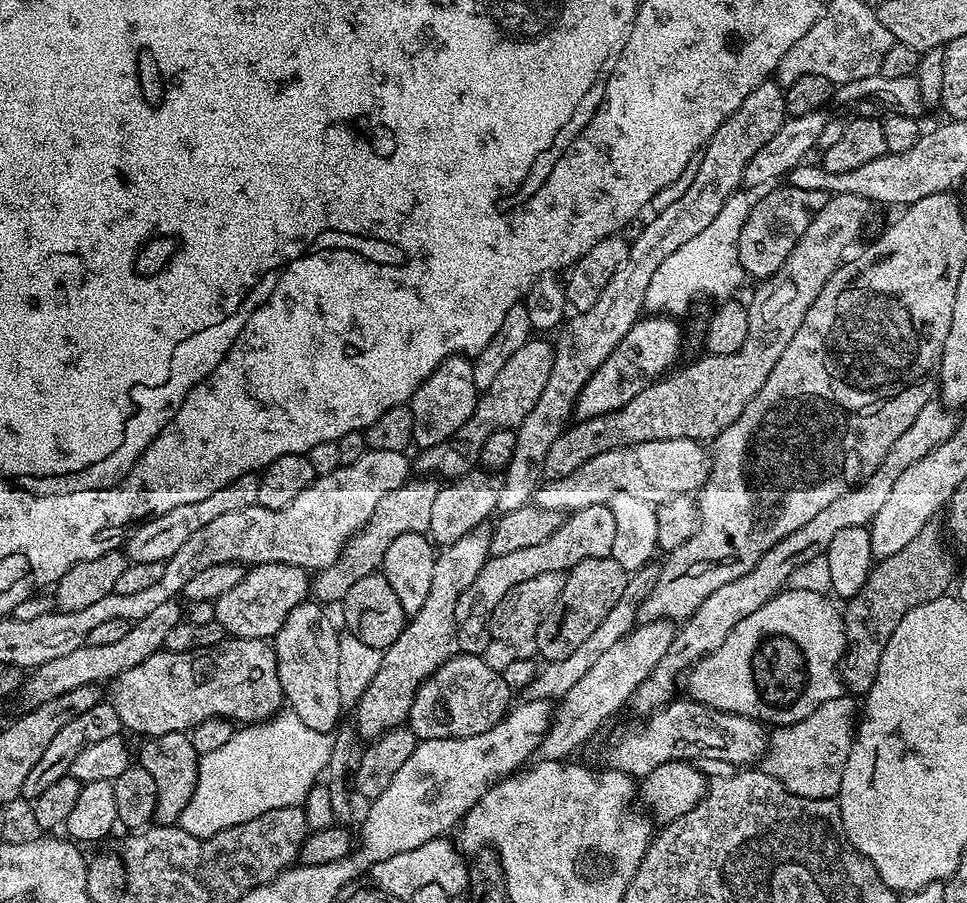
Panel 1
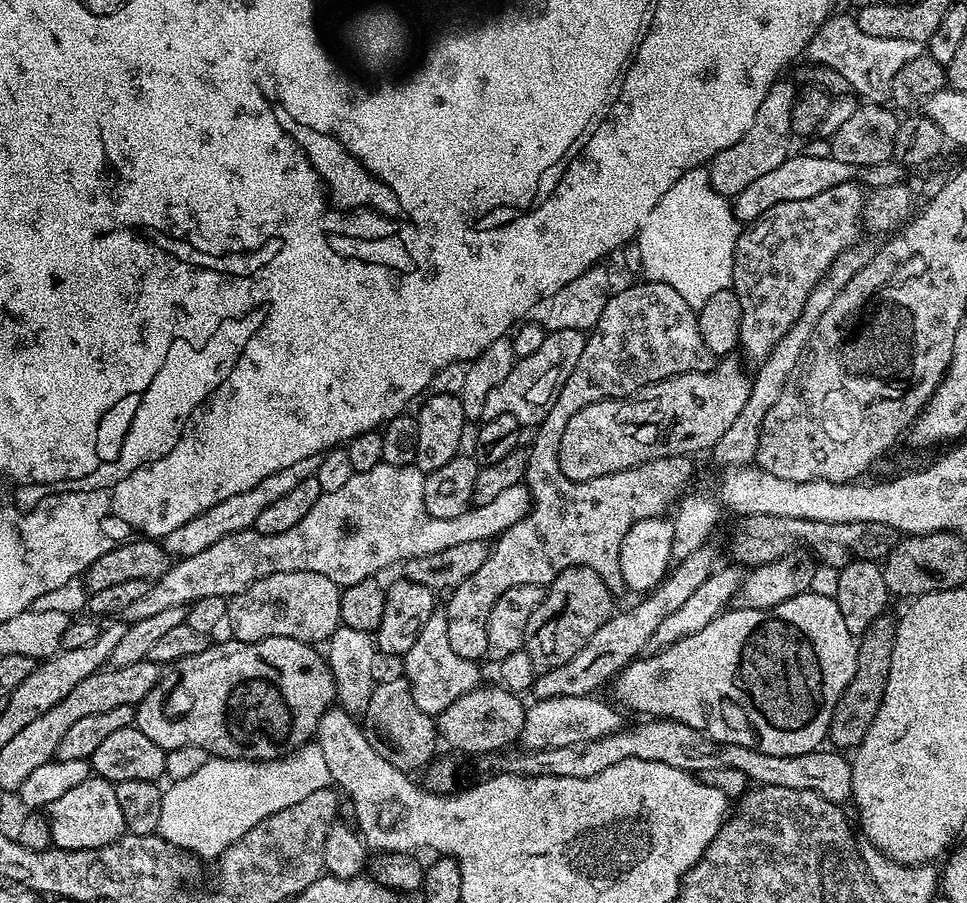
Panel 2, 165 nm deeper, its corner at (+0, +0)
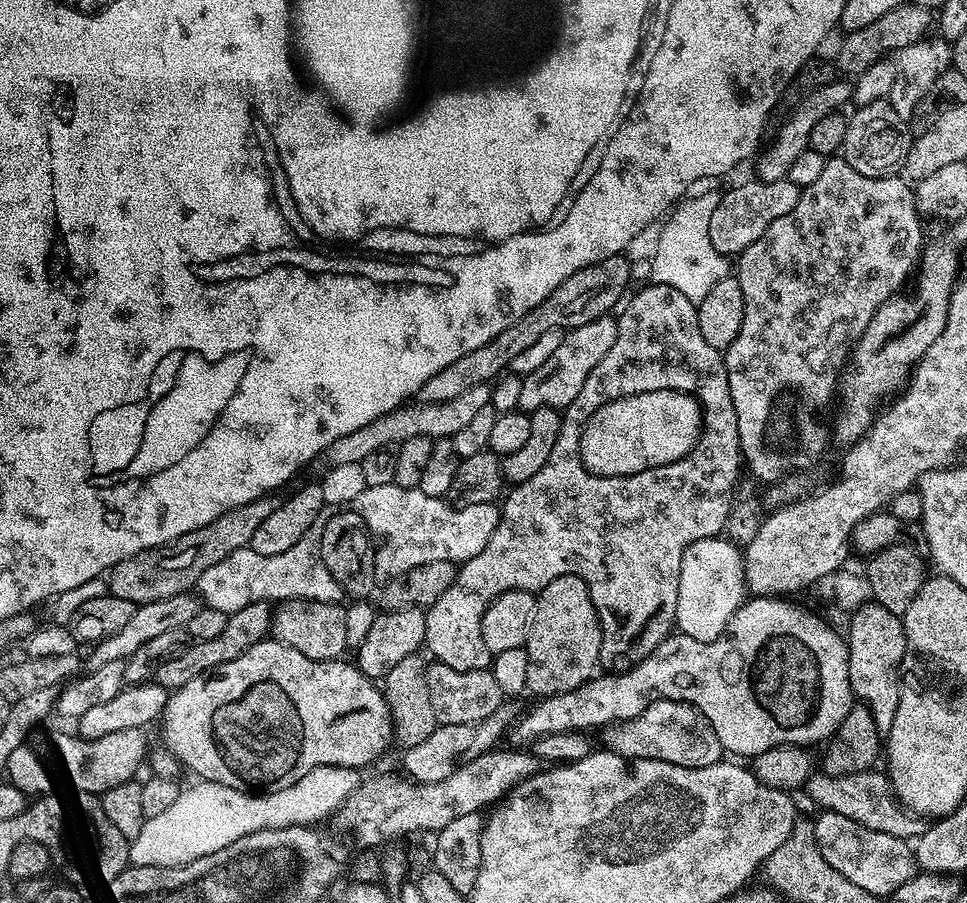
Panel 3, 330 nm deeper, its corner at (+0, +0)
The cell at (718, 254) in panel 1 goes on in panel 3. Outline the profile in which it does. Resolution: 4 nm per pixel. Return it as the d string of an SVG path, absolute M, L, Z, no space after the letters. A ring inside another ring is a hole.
M704 192L701 196L694 197L693 200L685 199L671 213L673 216L669 215L663 221L664 229L661 230L660 237L656 240L656 253L651 253L650 256L653 266L651 279L658 284L674 286L674 290L682 290L682 294L686 294L686 298L690 298L695 305L700 304L702 298L706 298L706 294L710 294L710 290L717 282L722 282L722 278L726 278L730 274L729 257L718 254L718 250L714 250L714 242L710 242L710 214L714 214L717 199L717 193L712 192Z

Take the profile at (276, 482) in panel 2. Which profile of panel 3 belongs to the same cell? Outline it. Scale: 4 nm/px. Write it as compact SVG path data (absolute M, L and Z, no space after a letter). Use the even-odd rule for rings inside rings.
M479 384L470 386L463 394L458 394L458 398L450 398L450 402L438 402L437 404L421 404L419 402L408 402L393 412L388 412L382 418L362 426L362 430L354 430L354 434L346 434L338 438L328 449L326 456L332 464L342 462L358 462L359 464L366 458L366 454L374 454L374 450L379 448L391 449L399 446L406 438L418 438L419 436L429 436L433 442L450 438L458 434L458 430L464 427L482 410L484 404L489 403L492 398L491 387Z

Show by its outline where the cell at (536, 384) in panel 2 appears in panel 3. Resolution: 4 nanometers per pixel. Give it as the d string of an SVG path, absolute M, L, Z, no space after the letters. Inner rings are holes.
M611 315L594 318L594 322L586 322L586 326L565 331L558 350L554 350L554 354L550 354L550 358L546 358L546 363L538 366L538 370L523 377L519 407L529 414L539 408L567 408L574 398L578 398L578 390L582 390L582 382L590 378L590 370L594 370L594 366L606 358L610 346L614 346L614 338L618 338L618 326Z

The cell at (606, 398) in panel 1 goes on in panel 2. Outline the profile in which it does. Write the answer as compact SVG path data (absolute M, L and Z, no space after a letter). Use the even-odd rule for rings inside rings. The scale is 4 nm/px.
M657 280L643 283L632 284L620 293L617 291L609 295L606 310L602 310L602 318L598 318L598 322L587 333L582 358L578 358L574 374L570 374L570 378L566 378L558 390L546 418L535 425L536 437L532 440L532 448L527 449L528 469L523 478L523 483L527 484L532 494L532 509L526 518L522 518L522 522L514 522L510 530L496 537L489 547L486 562L482 562L482 566L478 566L478 570L474 570L466 582L451 589L447 597L446 630L450 634L450 646L458 658L480 662L487 657L486 626L490 610L494 610L494 602L498 602L498 598L502 598L502 594L514 586L547 586L554 578L558 578L558 574L562 574L562 570L589 568L600 575L609 590L614 594L619 593L619 588L625 587L622 570L619 569L619 551L627 531L636 520L667 517L677 501L685 495L684 487L692 476L692 464L688 456L665 456L663 460L649 460L626 472L613 472L610 476L599 476L593 480L571 480L566 478L560 468L562 434L566 430L566 422L570 422L578 410L586 410L586 406L599 400L623 400L643 392L648 385L657 384L659 380L668 380L687 372L706 372L713 367L712 351L706 342L702 342L702 334L698 330L697 309L691 308L687 298L668 284Z

